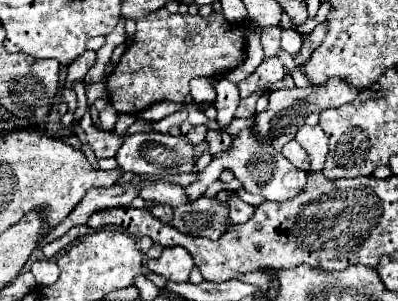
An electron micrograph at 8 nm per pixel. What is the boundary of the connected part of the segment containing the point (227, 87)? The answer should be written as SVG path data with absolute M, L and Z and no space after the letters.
M222 78L216 84L216 100L214 100L214 106L218 110L218 126L220 126L218 134L226 134L226 128L234 120L234 110L238 108L238 104L240 104L240 96L236 84Z

